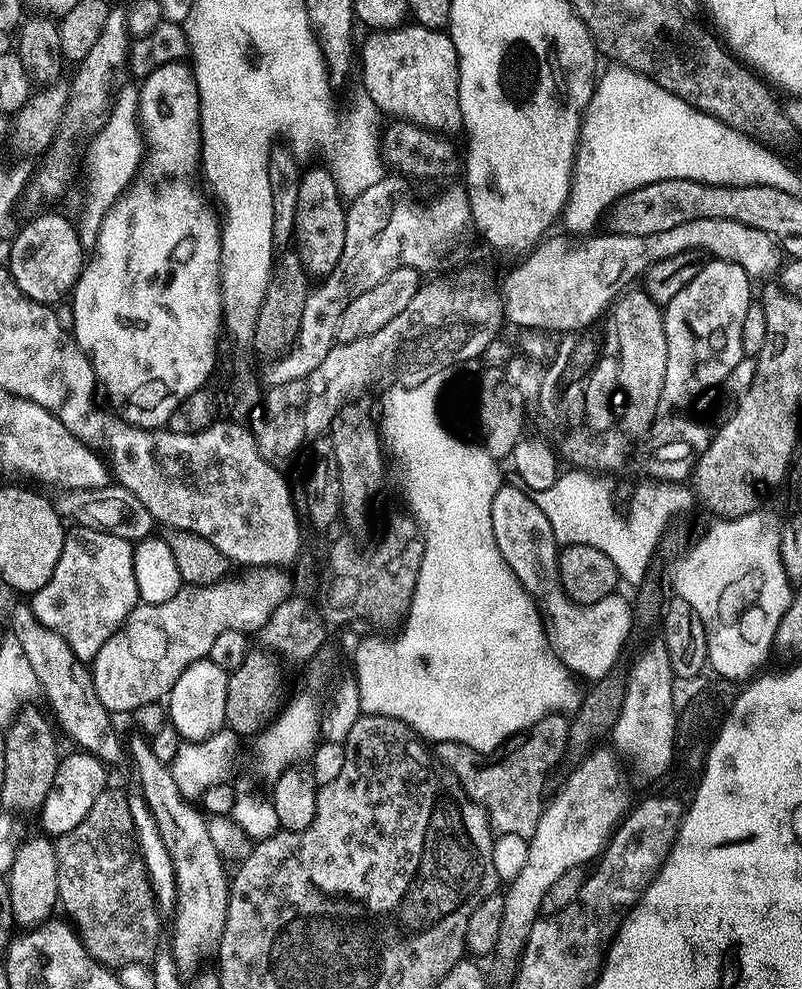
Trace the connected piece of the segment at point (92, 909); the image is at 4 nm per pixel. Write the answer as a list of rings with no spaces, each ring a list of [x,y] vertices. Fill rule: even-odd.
[[[105,789],[94,800],[86,818],[74,830],[57,837],[55,845],[59,903],[77,926],[87,952],[113,970],[132,962],[151,961],[162,944],[158,938],[162,916],[153,898],[140,847],[136,845],[136,827],[130,818],[127,795]]]

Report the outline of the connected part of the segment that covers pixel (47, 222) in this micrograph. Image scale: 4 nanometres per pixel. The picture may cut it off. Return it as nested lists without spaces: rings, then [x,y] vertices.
[[[48,212],[45,216],[36,216],[16,237],[12,240],[12,249],[8,252],[6,267],[8,273],[14,278],[18,290],[26,294],[34,302],[55,306],[71,293],[76,284],[76,279],[80,276],[80,271],[86,263],[86,249],[82,243],[81,235],[76,232],[73,226],[62,216],[55,216]]]

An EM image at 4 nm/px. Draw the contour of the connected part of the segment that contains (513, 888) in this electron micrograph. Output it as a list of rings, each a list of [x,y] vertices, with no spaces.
[[[611,747],[595,748],[569,774],[560,793],[545,803],[538,826],[534,834],[528,837],[530,855],[526,857],[526,866],[522,874],[507,885],[508,892],[503,895],[506,914],[500,943],[505,949],[518,950],[523,947],[532,923],[541,915],[540,907],[546,890],[550,890],[550,885],[561,874],[566,874],[566,870],[591,865],[603,853],[617,824],[629,811],[628,792],[624,789],[624,768],[619,760],[621,757]]]

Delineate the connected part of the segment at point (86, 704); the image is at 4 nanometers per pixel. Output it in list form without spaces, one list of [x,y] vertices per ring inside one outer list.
[[[31,603],[14,605],[8,620],[12,623],[11,635],[18,638],[22,654],[26,654],[26,659],[30,661],[30,670],[34,670],[39,691],[41,693],[44,691],[44,696],[52,707],[51,715],[59,731],[61,733],[64,731],[76,743],[73,745],[77,749],[89,752],[91,756],[97,756],[106,766],[120,764],[123,760],[125,763],[125,741],[123,739],[120,741],[120,736],[112,725],[113,713],[106,711],[102,702],[98,702],[89,665],[78,659],[74,650],[70,650],[70,646],[66,646],[64,639],[54,634],[54,630],[38,622],[38,618],[32,613]]]

